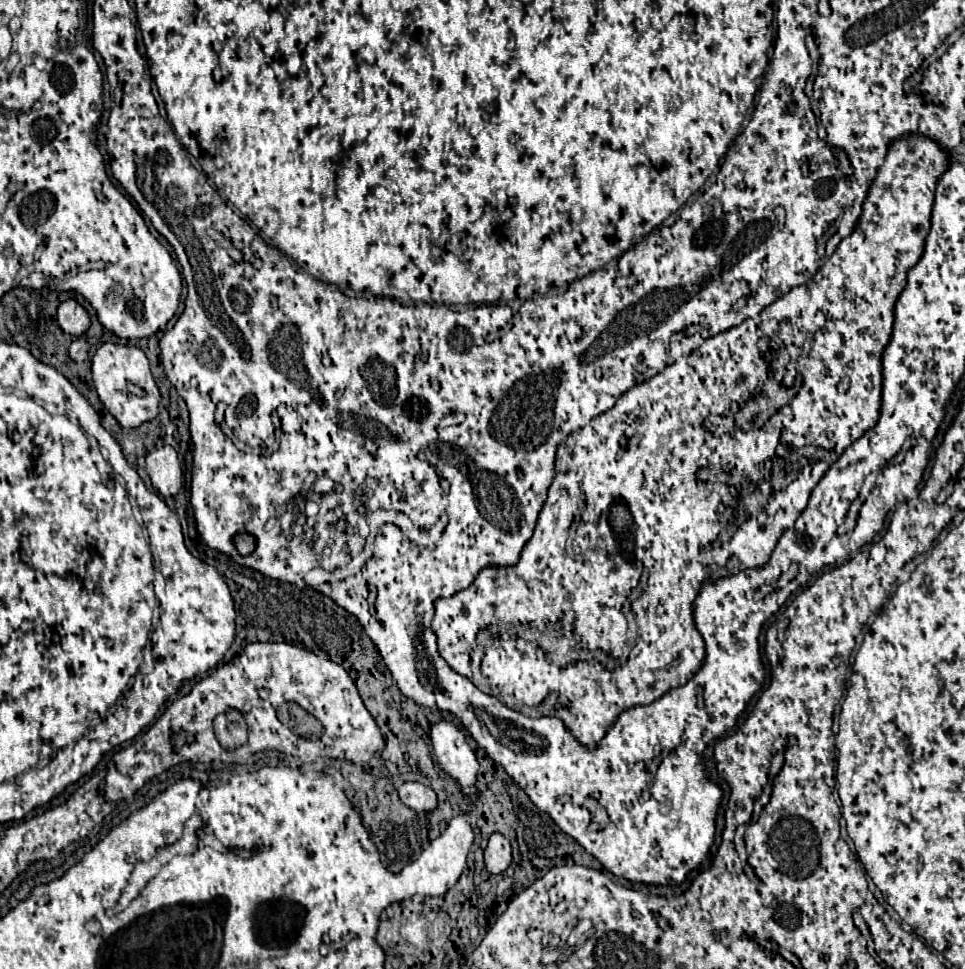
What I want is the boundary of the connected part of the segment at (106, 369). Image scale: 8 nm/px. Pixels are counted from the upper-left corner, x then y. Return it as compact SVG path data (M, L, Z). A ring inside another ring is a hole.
M106 342L91 360L91 373L96 392L108 412L124 428L136 428L159 414L160 392L154 382L146 354L136 346L120 346Z

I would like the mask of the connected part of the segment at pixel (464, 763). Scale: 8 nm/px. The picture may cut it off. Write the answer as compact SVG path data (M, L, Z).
M442 720L438 724L432 726L432 748L434 748L434 756L438 760L438 766L442 772L446 772L458 786L461 786L462 794L468 795L472 799L477 794L476 778L478 778L478 760L472 752L472 748L466 742L466 736L448 720Z

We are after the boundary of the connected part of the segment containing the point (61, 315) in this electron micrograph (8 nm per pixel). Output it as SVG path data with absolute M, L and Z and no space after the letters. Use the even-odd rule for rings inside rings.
M70 298L58 306L58 318L56 320L58 320L58 326L66 334L72 334L72 336L82 336L90 326L88 312L74 298Z

